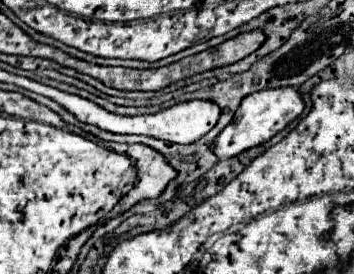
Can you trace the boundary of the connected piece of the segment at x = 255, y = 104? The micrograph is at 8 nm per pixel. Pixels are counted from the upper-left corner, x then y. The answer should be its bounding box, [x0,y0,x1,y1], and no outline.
[214,86,304,158]

